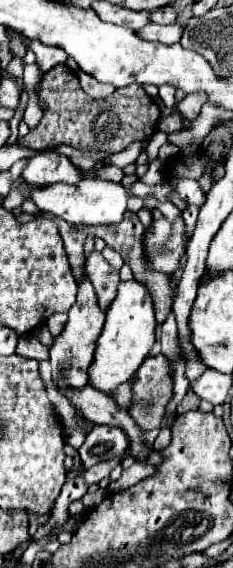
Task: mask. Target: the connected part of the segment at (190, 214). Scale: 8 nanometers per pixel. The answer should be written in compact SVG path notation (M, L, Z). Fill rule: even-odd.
M188 207L186 211L182 211L182 219L184 219L184 227L186 227L186 231L188 231L188 239L186 241L190 241L190 233L192 233L192 229L196 227L196 219L198 219L198 207Z

